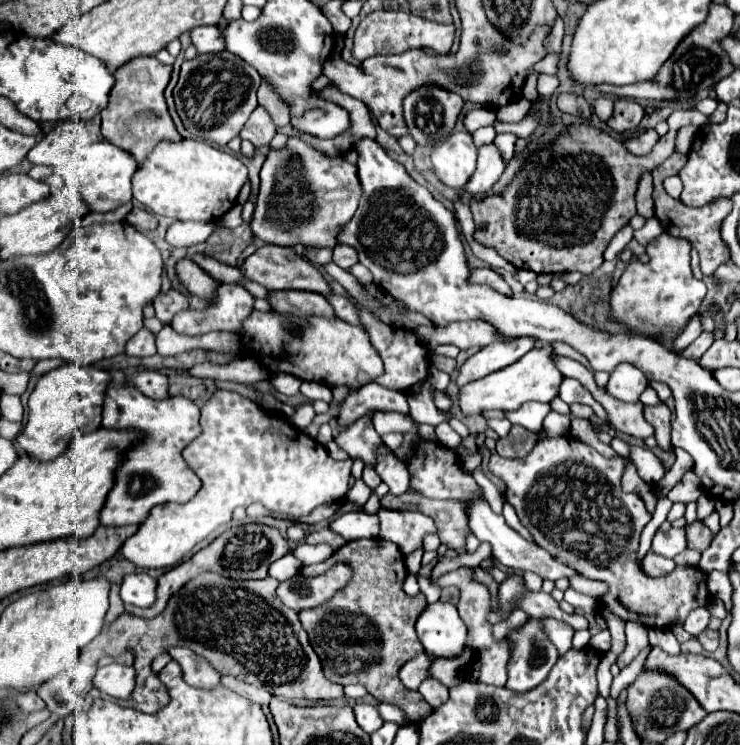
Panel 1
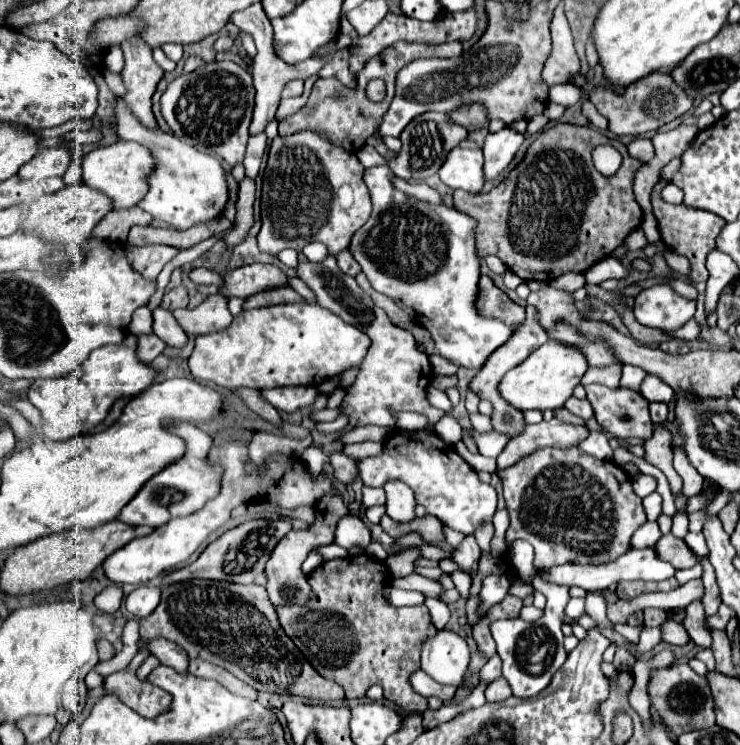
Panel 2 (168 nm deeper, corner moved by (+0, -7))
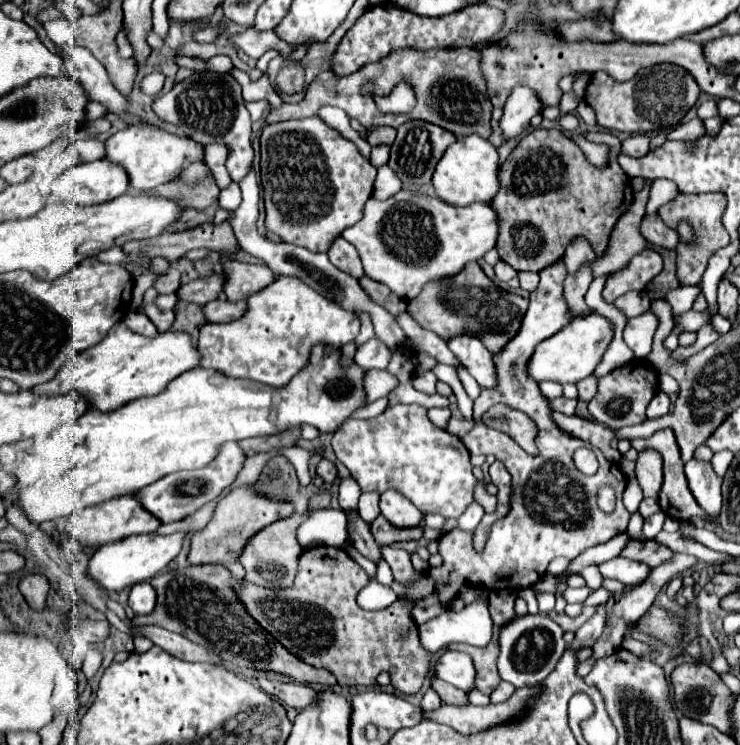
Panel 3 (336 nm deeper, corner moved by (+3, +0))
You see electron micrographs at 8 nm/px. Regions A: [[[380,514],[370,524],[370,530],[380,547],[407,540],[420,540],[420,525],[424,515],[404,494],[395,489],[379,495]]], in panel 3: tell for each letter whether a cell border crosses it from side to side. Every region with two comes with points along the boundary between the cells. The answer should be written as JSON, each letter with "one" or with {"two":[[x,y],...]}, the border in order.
{"A":{"two":[[381,512],[386,519],[398,527],[419,525]]}}

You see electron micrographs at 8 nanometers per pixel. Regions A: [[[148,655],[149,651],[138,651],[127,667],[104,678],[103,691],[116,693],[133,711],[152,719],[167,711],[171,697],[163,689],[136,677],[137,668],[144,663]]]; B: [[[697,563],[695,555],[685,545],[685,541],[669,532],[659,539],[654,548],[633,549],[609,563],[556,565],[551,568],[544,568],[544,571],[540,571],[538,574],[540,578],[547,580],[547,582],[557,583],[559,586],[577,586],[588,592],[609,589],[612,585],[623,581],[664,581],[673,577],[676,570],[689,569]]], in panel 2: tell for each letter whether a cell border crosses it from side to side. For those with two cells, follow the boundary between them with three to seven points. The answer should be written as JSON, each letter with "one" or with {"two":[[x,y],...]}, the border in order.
{"A":"one","B":{"two":[[654,547],[654,552],[658,557],[668,562],[675,570]]}}

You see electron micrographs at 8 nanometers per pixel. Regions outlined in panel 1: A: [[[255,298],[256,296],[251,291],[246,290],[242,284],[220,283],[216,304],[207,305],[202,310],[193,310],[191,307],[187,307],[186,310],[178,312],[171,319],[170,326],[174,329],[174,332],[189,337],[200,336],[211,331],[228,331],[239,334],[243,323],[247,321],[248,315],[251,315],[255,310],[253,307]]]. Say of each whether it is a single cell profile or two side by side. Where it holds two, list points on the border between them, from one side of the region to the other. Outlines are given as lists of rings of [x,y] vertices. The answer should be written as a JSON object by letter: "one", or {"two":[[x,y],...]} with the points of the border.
{"A":"one"}

